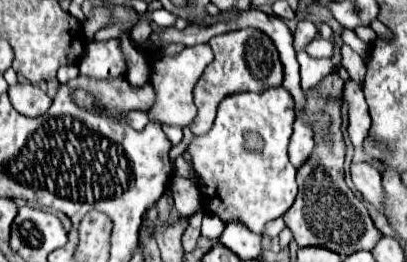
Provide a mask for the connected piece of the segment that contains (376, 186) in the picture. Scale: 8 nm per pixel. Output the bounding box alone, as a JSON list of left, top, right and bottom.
[350,163,384,211]

